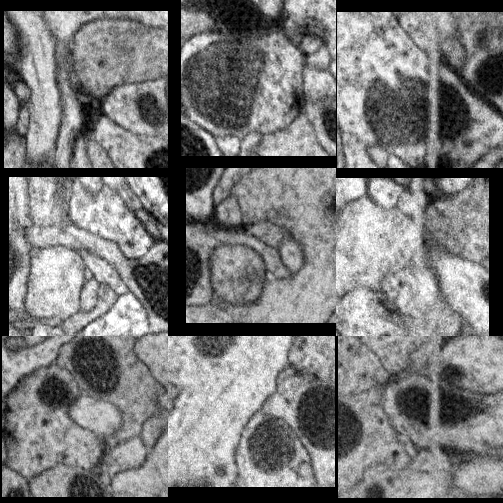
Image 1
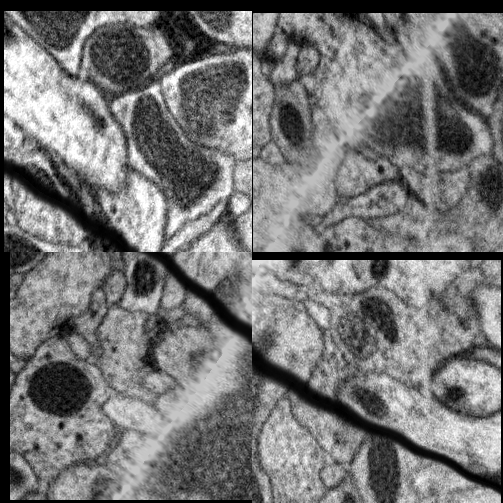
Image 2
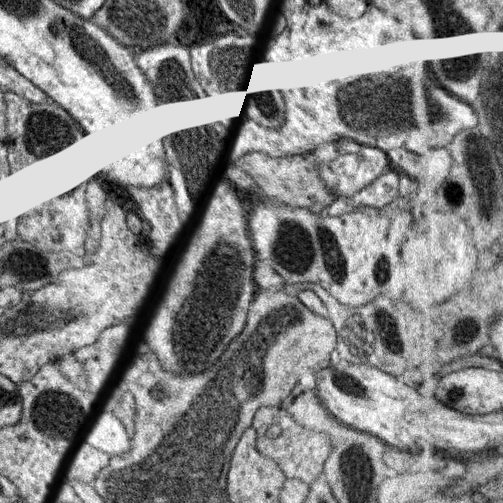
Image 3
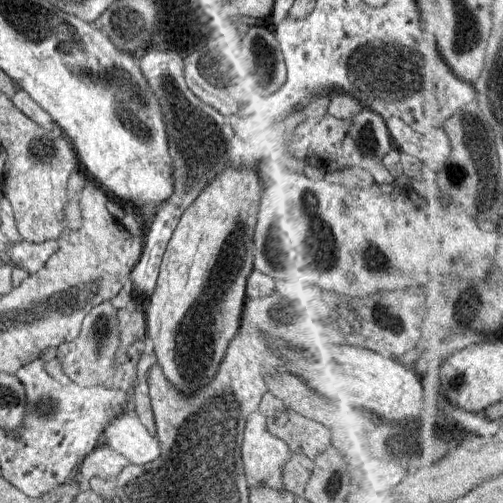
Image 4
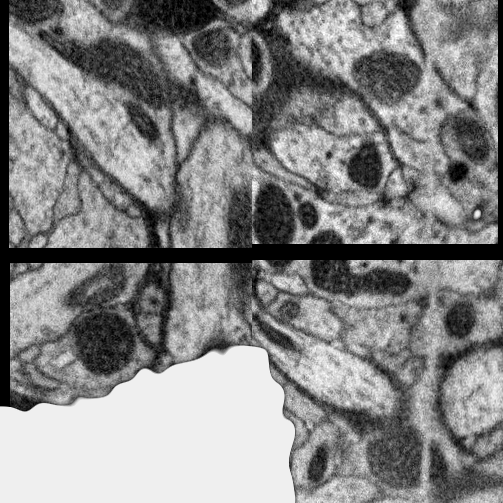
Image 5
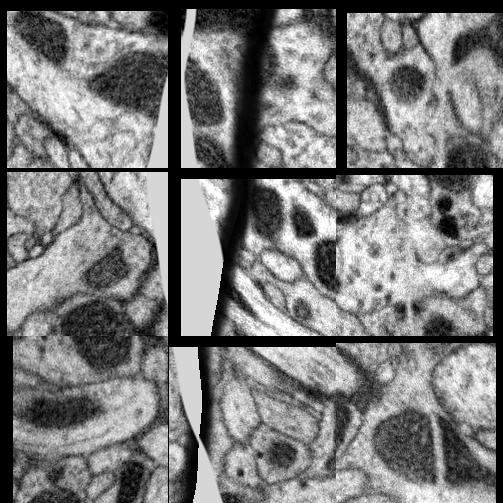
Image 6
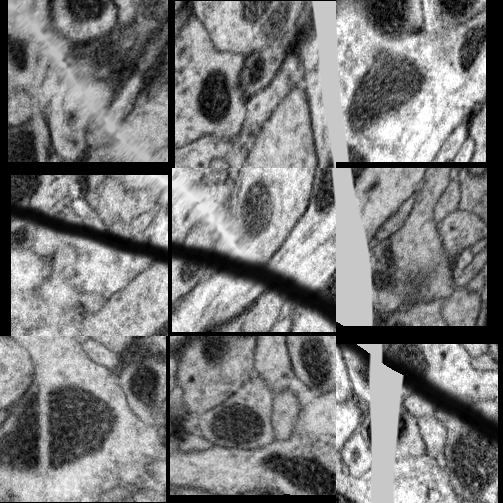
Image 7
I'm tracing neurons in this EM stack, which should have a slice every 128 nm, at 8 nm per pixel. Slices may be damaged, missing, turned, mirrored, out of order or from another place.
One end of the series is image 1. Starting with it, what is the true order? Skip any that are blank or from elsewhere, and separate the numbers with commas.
1, 2, 3, 4, 5, 6, 7

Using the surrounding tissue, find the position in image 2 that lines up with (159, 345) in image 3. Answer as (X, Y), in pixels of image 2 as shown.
(194, 326)

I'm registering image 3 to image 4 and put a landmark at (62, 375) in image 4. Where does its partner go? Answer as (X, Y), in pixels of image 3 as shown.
(70, 383)

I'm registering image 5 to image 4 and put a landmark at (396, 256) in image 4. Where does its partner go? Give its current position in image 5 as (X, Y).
(398, 270)

